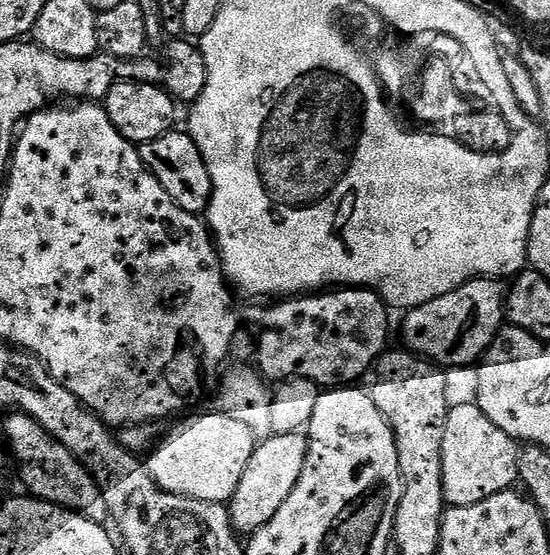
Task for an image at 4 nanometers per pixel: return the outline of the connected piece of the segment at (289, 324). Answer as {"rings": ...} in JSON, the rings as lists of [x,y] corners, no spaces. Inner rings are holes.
{"rings":[[[332,288],[327,292],[312,292],[307,296],[292,296],[287,300],[280,300],[277,306],[268,306],[272,304],[264,304],[260,306],[252,306],[248,310],[248,322],[252,326],[256,326],[256,330],[260,335],[256,338],[256,363],[255,369],[259,371],[265,379],[271,380],[273,383],[279,384],[290,378],[305,378],[311,382],[315,382],[321,388],[351,387],[367,370],[371,371],[375,367],[381,354],[385,353],[388,342],[388,313],[389,307],[383,298],[376,293],[375,290],[366,290],[363,288]]]}

